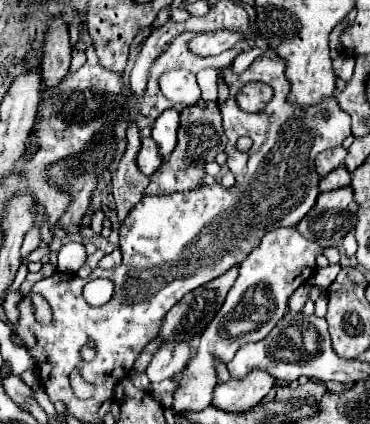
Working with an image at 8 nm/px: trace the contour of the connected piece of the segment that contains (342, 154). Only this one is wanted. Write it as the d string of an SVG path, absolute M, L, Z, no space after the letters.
M336 146L332 150L324 150L318 158L316 158L316 168L320 176L326 176L328 172L336 170L338 166L344 166L344 158L348 156L348 150L344 146Z

